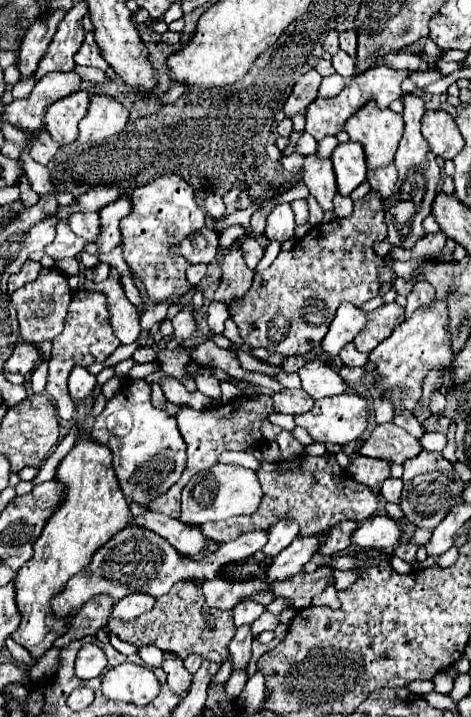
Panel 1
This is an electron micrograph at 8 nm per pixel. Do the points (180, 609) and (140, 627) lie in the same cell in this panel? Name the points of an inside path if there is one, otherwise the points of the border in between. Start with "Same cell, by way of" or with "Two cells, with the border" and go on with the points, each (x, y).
Same cell, by way of (171, 618)

